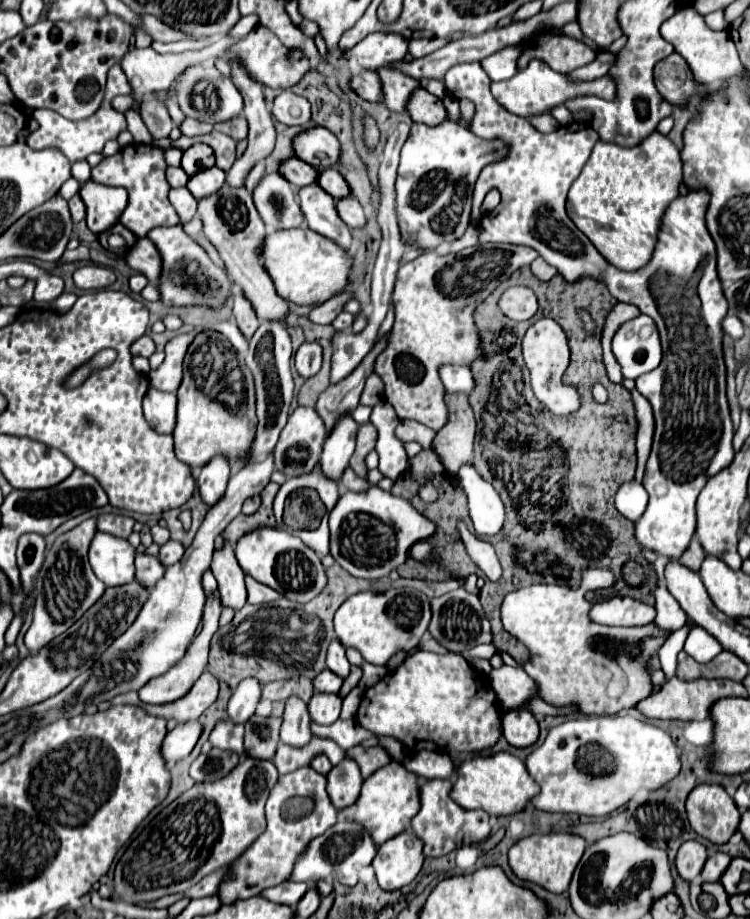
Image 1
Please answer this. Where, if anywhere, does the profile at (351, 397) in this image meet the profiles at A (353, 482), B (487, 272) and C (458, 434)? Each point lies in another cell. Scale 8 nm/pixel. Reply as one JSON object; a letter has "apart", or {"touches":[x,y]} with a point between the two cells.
{"A":"apart","B":{"touches":[380,351]},"C":"apart"}

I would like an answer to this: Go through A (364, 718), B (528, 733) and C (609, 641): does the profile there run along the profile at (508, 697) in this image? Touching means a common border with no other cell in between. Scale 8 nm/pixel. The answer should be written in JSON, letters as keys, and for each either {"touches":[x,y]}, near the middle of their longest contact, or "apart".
{"A":{"touches":[495,693]},"B":{"touches":[515,709]},"C":{"touches":[532,679]}}

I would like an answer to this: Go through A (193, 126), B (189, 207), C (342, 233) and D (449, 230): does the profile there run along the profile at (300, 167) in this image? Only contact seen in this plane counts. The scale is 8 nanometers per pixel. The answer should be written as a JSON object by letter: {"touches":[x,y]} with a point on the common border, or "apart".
{"A":"apart","B":"apart","C":{"touches":[306,186]},"D":"apart"}

